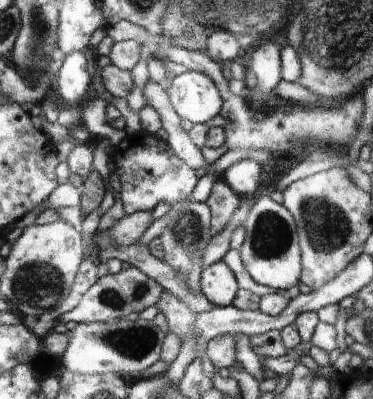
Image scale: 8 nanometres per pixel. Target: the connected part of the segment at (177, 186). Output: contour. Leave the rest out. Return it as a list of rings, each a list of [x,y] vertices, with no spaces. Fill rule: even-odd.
[[[143,128],[129,132],[115,147],[112,156],[113,171],[117,174],[120,199],[125,213],[151,211],[159,204],[175,205],[191,195],[199,179],[191,166],[187,165],[164,140],[163,134],[150,134]]]

